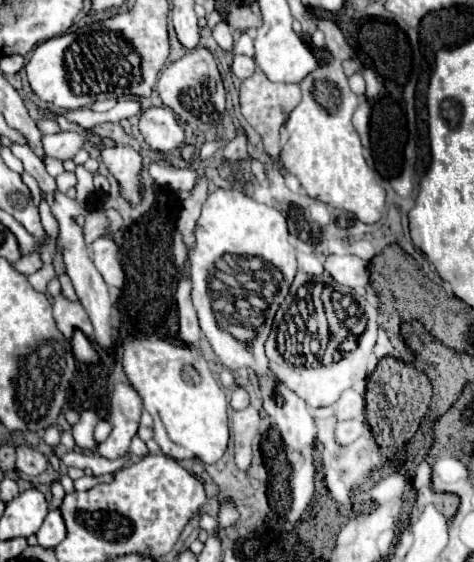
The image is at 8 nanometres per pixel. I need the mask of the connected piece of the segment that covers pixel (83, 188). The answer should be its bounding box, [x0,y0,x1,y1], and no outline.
[75,166,93,202]

